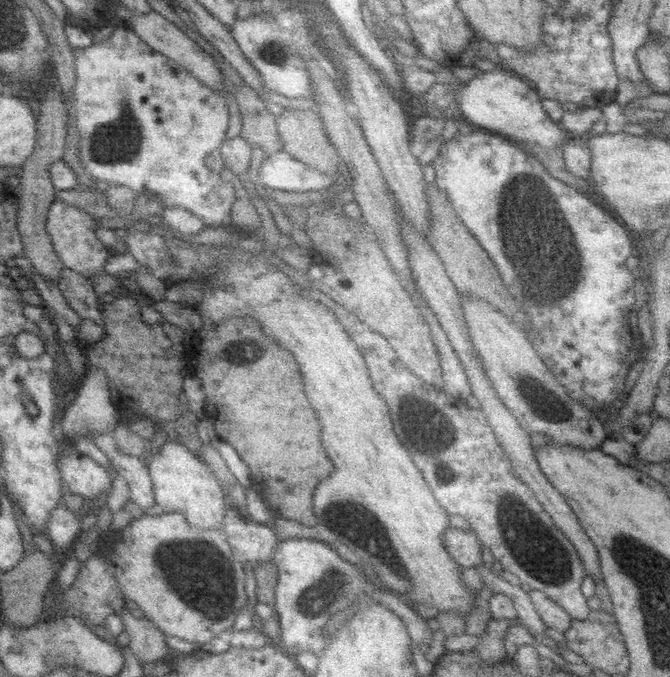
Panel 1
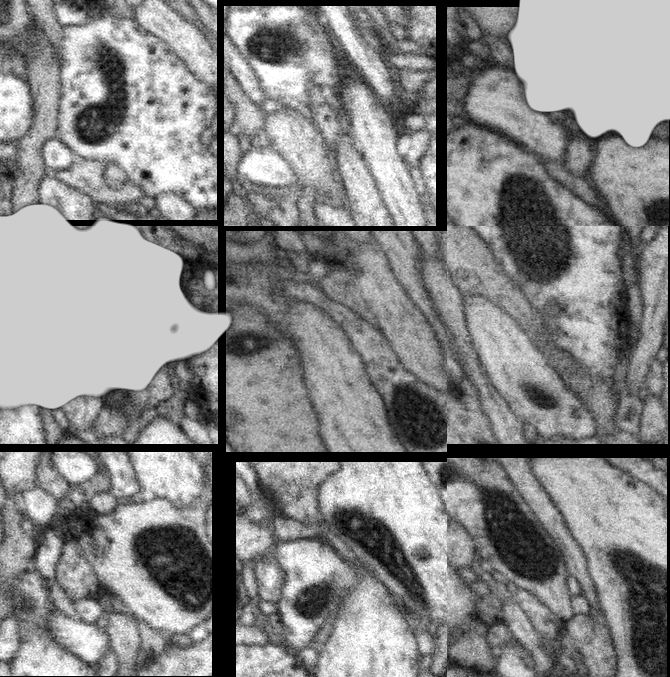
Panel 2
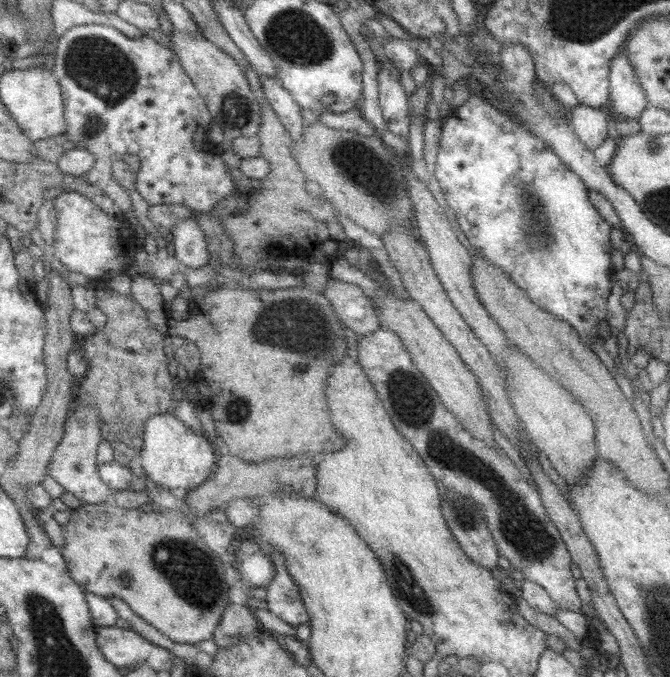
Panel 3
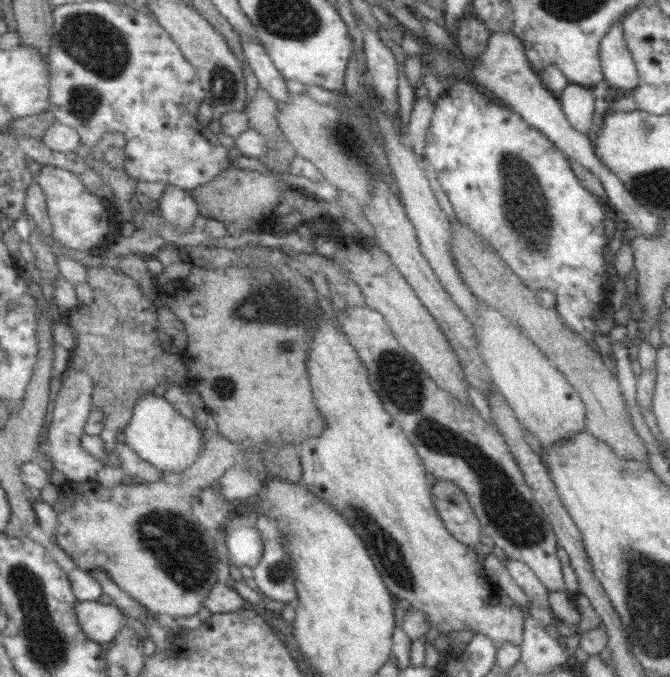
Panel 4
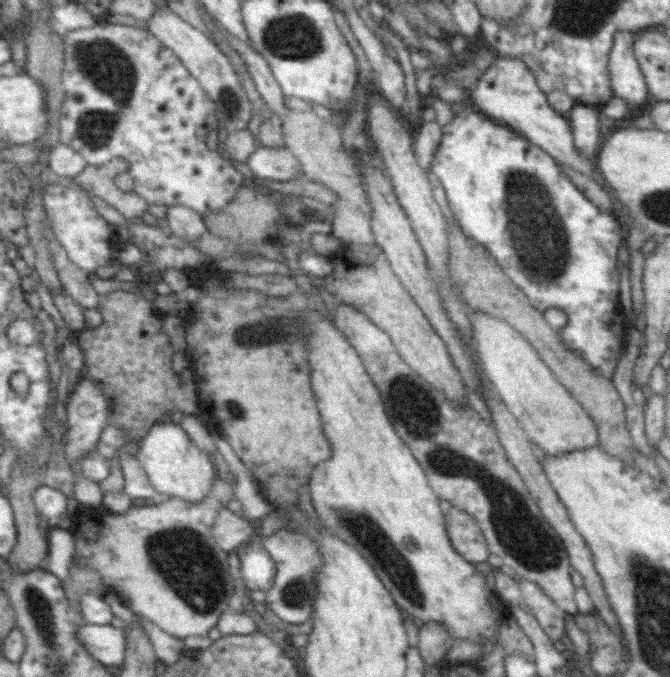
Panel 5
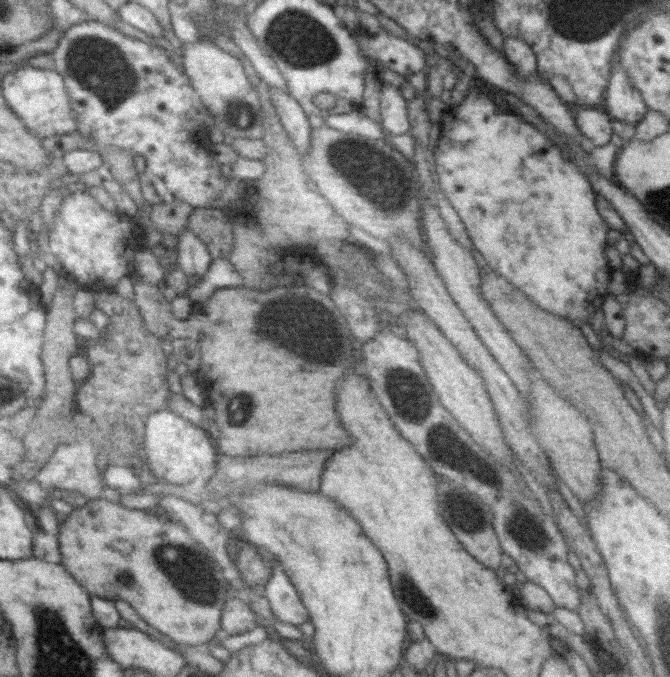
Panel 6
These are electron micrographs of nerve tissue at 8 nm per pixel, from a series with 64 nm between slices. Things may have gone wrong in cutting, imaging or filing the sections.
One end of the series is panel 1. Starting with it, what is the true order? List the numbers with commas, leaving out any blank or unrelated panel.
1, 2, 5, 4, 3, 6

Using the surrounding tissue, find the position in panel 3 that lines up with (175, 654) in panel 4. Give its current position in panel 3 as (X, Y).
(189, 676)

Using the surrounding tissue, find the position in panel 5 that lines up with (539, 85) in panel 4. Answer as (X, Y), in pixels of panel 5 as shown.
(548, 105)

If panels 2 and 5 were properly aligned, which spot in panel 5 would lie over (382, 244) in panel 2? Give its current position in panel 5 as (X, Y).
(380, 239)

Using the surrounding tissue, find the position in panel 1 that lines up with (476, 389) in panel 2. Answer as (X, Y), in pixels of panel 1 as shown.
(485, 404)

